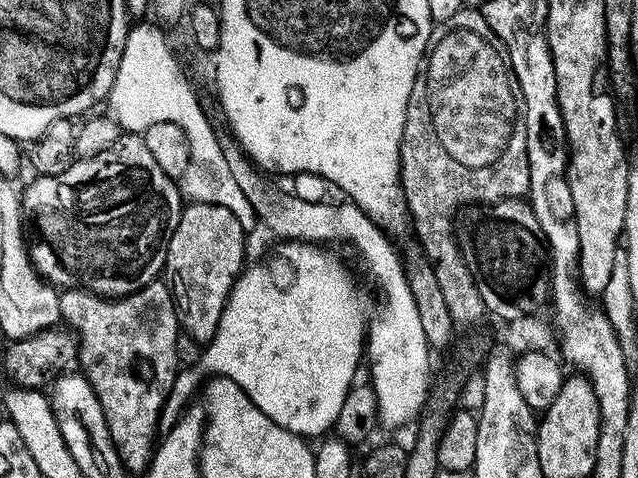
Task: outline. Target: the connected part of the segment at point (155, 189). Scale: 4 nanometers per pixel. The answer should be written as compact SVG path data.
M121 135L118 140L96 156L77 159L62 174L58 174L58 178L45 176L29 178L16 189L16 193L20 199L20 217L24 223L24 239L28 246L28 256L32 259L32 267L39 273L41 279L48 281L53 287L60 290L82 288L85 292L93 292L96 296L119 298L133 296L136 292L142 291L146 285L154 283L163 273L166 250L170 246L170 238L180 221L182 197L177 181L162 174L162 170L151 157L150 150L146 150L146 142L139 135Z

